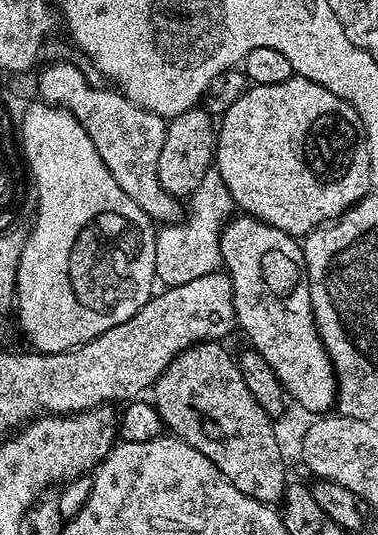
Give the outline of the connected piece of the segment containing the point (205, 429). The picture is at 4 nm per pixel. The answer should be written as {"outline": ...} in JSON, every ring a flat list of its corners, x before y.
{"outline":[[211,341,198,343,187,351,181,351,166,366,166,372,154,384,152,403,157,408,163,424,169,429,171,427,174,430,171,432,177,438,192,445,192,449,204,453,204,457,208,457,208,461,212,461,212,465,216,465,216,469,220,469,220,473,224,473,224,477,232,481,232,485,236,485,240,493,267,505,281,504,287,494,285,491,288,466,280,455,283,444,274,432,275,420,270,419,257,404,256,398,252,397,244,383,237,358,233,354,230,356,222,346,221,342]]}

